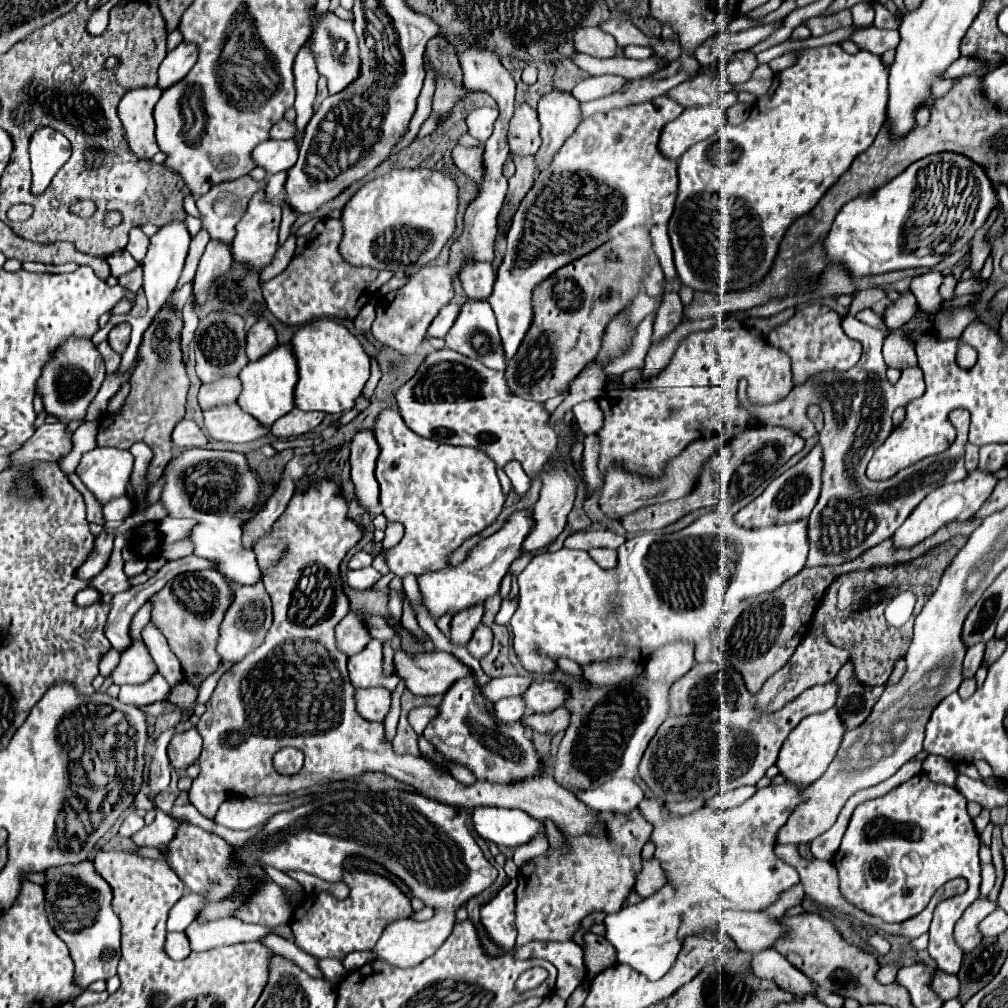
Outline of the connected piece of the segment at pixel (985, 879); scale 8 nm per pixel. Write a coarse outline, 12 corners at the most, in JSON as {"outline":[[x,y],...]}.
{"outline":[[981,864],[981,896],[987,896],[995,882],[991,864]]}

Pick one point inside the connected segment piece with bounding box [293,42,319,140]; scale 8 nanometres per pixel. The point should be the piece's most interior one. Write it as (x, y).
(304, 70)

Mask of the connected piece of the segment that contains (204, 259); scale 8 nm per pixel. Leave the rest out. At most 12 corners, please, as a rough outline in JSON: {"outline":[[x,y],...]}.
{"outline":[[207,244],[193,278],[195,308],[231,268],[227,244]]}

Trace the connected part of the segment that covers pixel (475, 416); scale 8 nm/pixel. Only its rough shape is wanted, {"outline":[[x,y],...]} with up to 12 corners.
{"outline":[[449,348],[399,388],[419,436],[485,452],[503,472],[551,468],[541,402]]}

